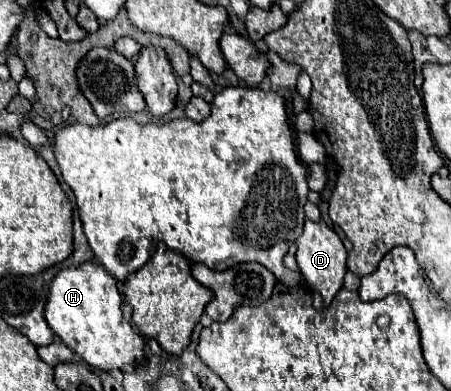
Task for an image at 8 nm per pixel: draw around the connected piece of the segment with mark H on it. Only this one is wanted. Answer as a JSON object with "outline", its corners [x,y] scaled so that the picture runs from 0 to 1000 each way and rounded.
{"outline":[[[191,668],[169,683],[151,683],[120,708],[102,770],[102,821],[137,877],[146,877],[164,903],[173,903],[195,934],[213,944],[275,944],[279,934],[310,934],[319,923],[319,862],[310,862],[293,826],[275,816],[271,754],[262,744],[257,714],[213,668]]]}

